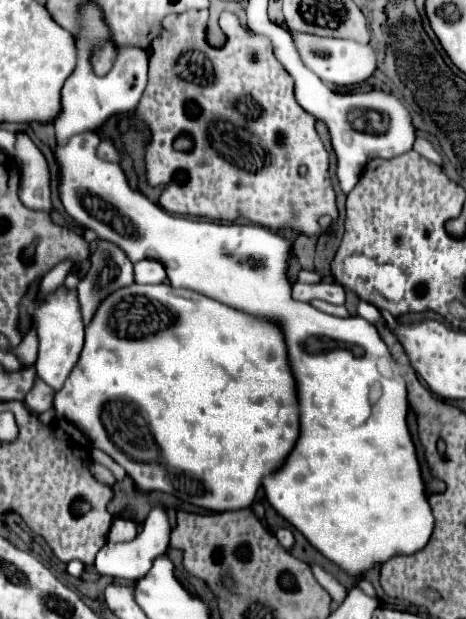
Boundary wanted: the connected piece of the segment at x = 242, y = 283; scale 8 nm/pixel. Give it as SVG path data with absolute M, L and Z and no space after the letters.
M86 131L72 137L66 147L56 151L62 171L58 193L66 213L86 229L92 229L100 239L116 243L132 263L136 263L136 259L156 259L164 269L168 265L166 271L172 287L198 291L232 309L280 325L288 347L288 365L292 367L290 371L296 381L300 437L284 465L262 481L268 503L294 525L312 547L344 567L350 575L358 575L394 555L412 555L420 551L432 535L434 517L424 497L420 465L406 425L408 403L404 377L394 371L388 347L380 339L376 327L362 317L340 319L320 313L310 303L296 301L288 279L294 243L278 231L262 225L222 225L168 215L162 207L128 187L118 163L96 157L98 143L100 137L94 131Z

